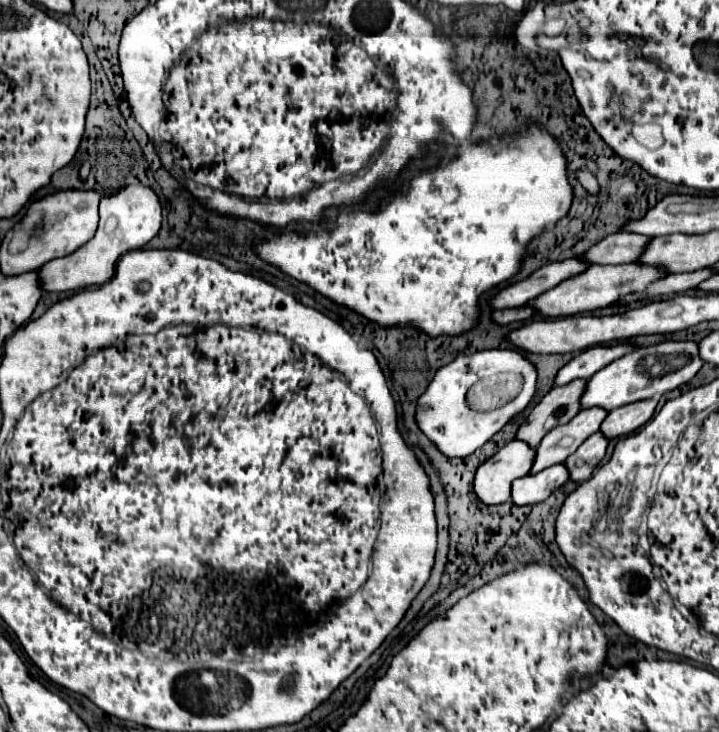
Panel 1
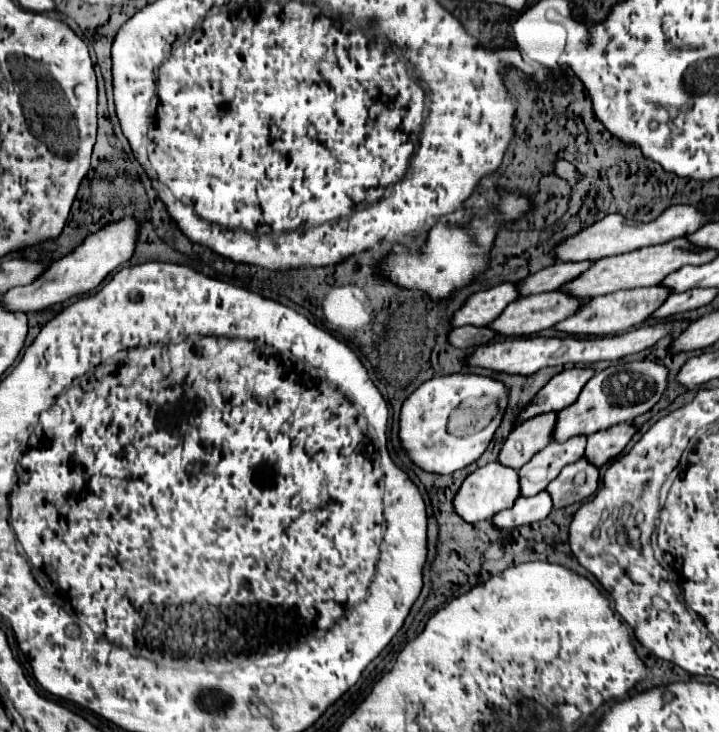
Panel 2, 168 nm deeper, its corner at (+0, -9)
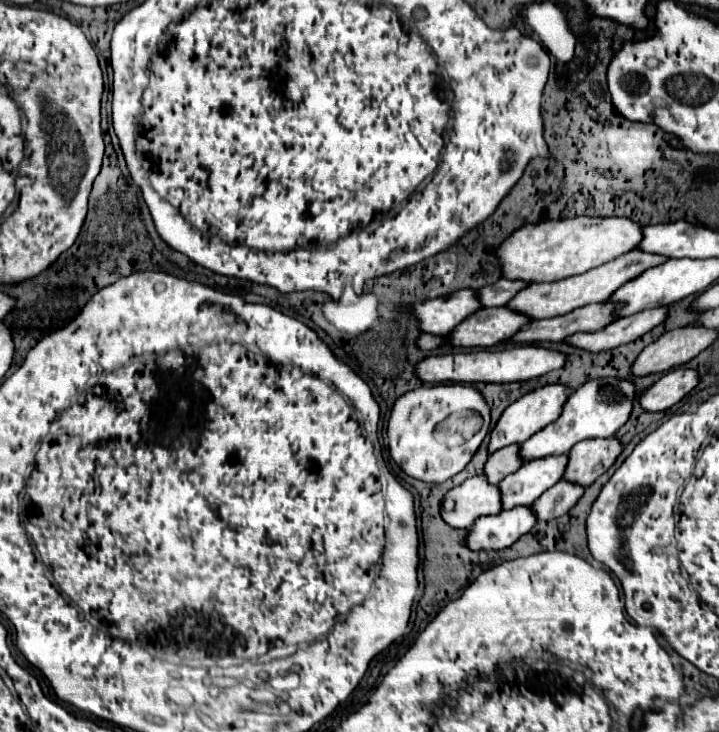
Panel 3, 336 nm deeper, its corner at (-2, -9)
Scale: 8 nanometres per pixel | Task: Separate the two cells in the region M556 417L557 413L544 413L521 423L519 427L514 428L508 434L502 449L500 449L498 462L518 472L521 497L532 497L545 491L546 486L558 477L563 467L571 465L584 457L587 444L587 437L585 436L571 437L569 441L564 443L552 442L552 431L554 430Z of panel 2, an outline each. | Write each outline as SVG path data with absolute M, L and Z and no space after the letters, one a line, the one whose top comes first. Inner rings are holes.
M553 412L536 415L514 428L500 449L498 462L518 472L552 441L556 417L557 413Z
M585 436L571 437L564 443L550 441L531 461L519 469L520 496L532 497L545 491L546 486L558 477L563 467L584 457L586 444Z

